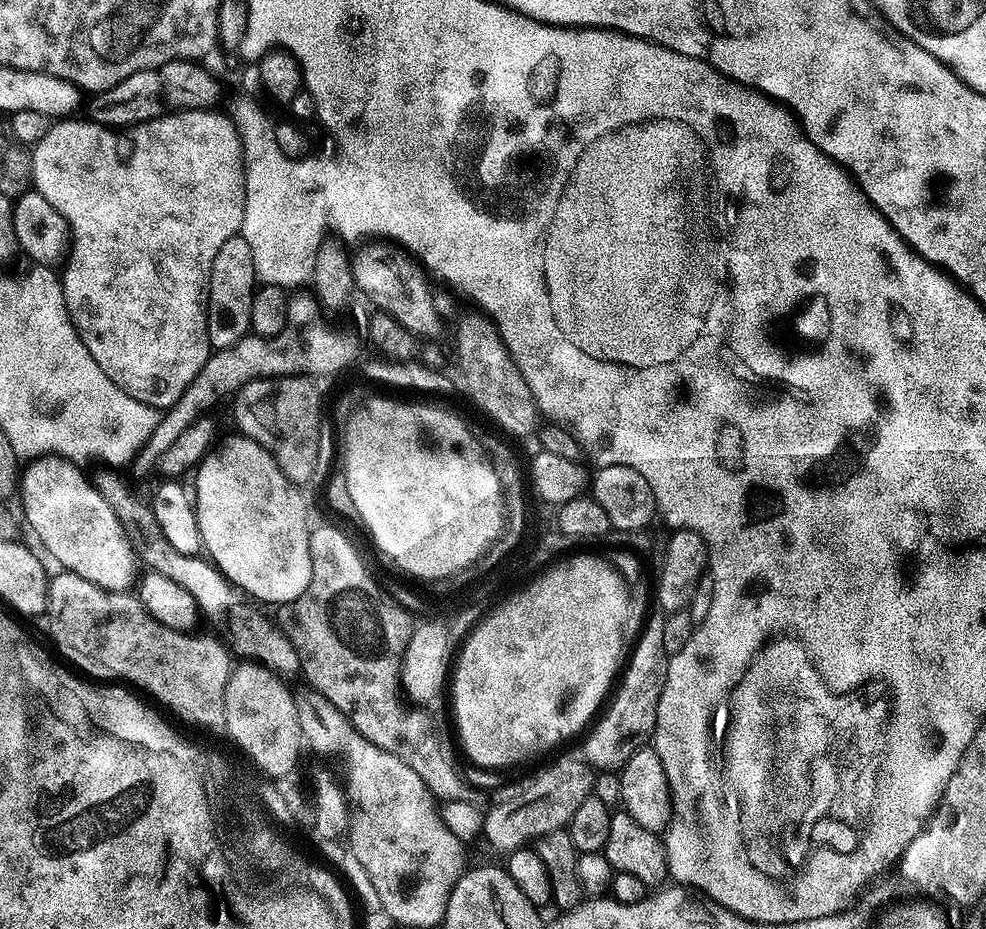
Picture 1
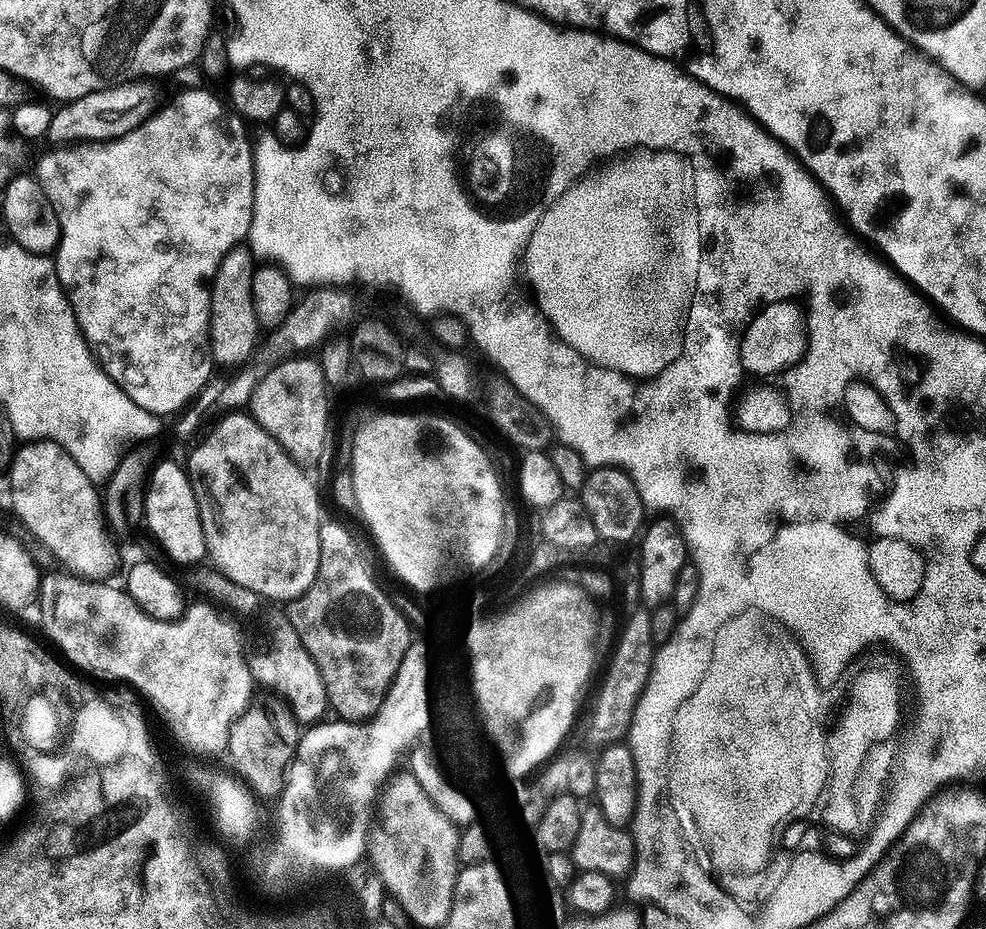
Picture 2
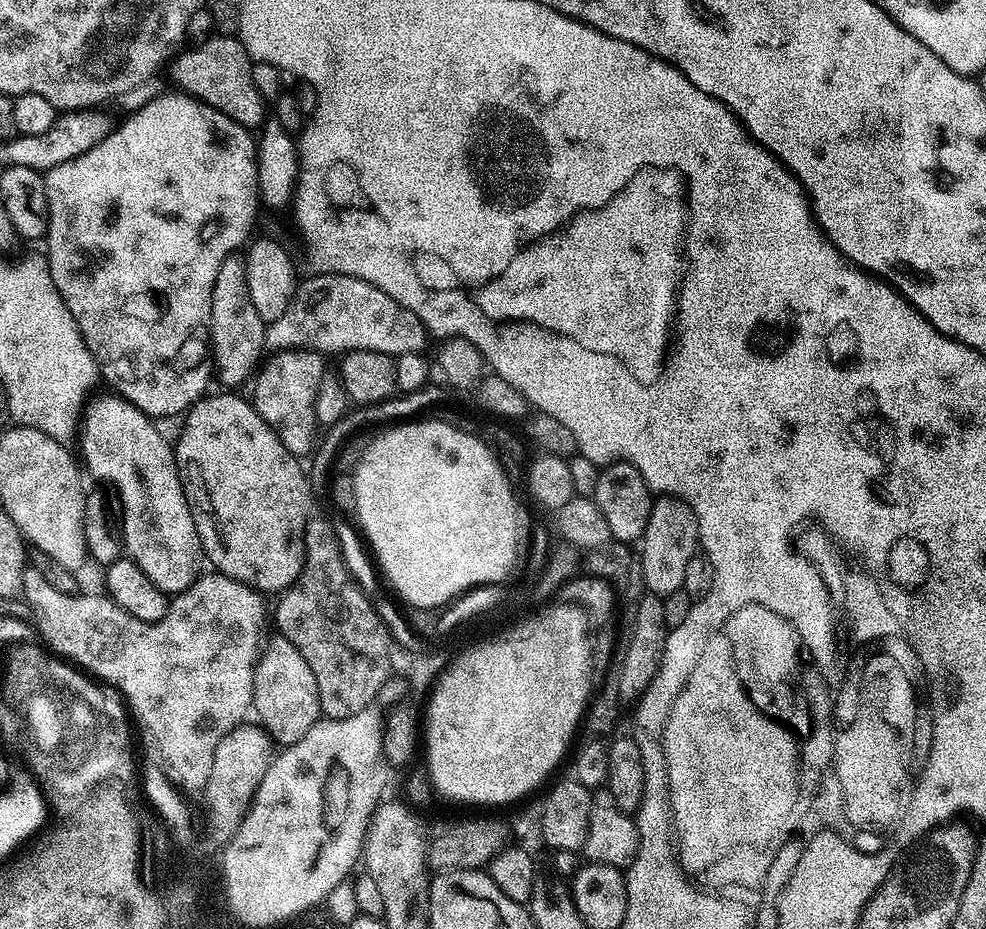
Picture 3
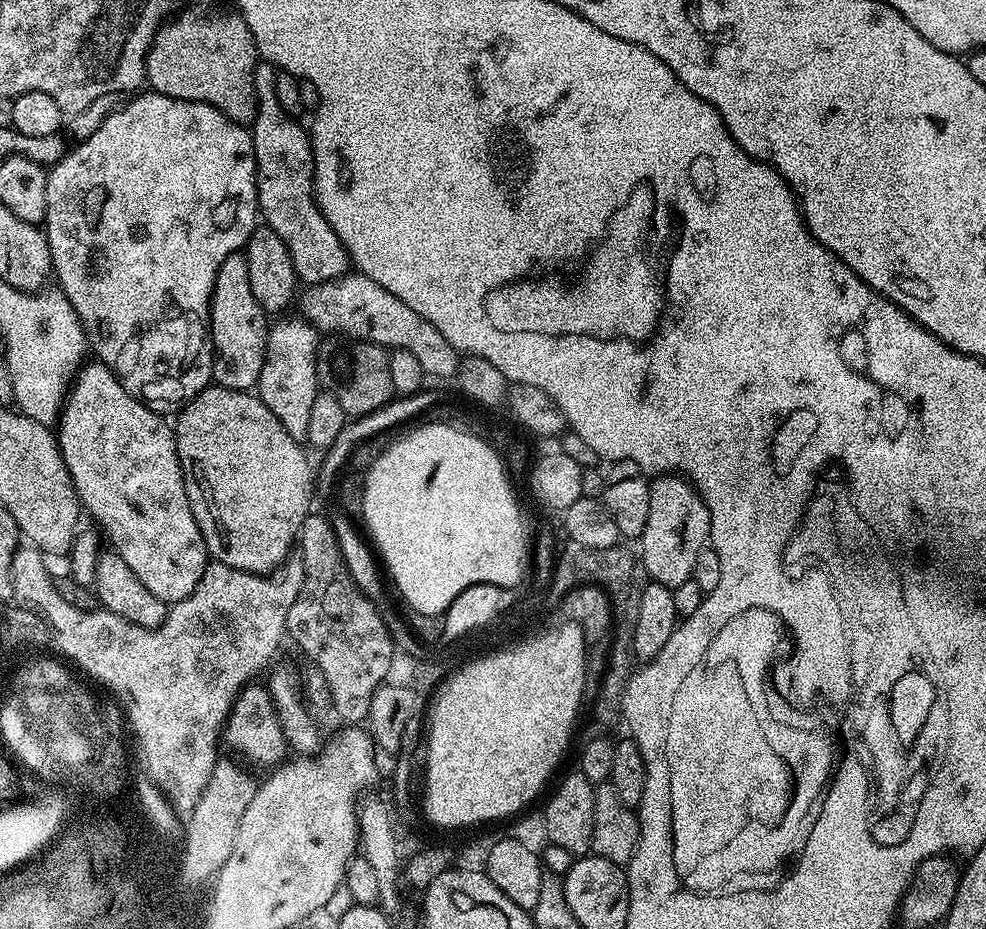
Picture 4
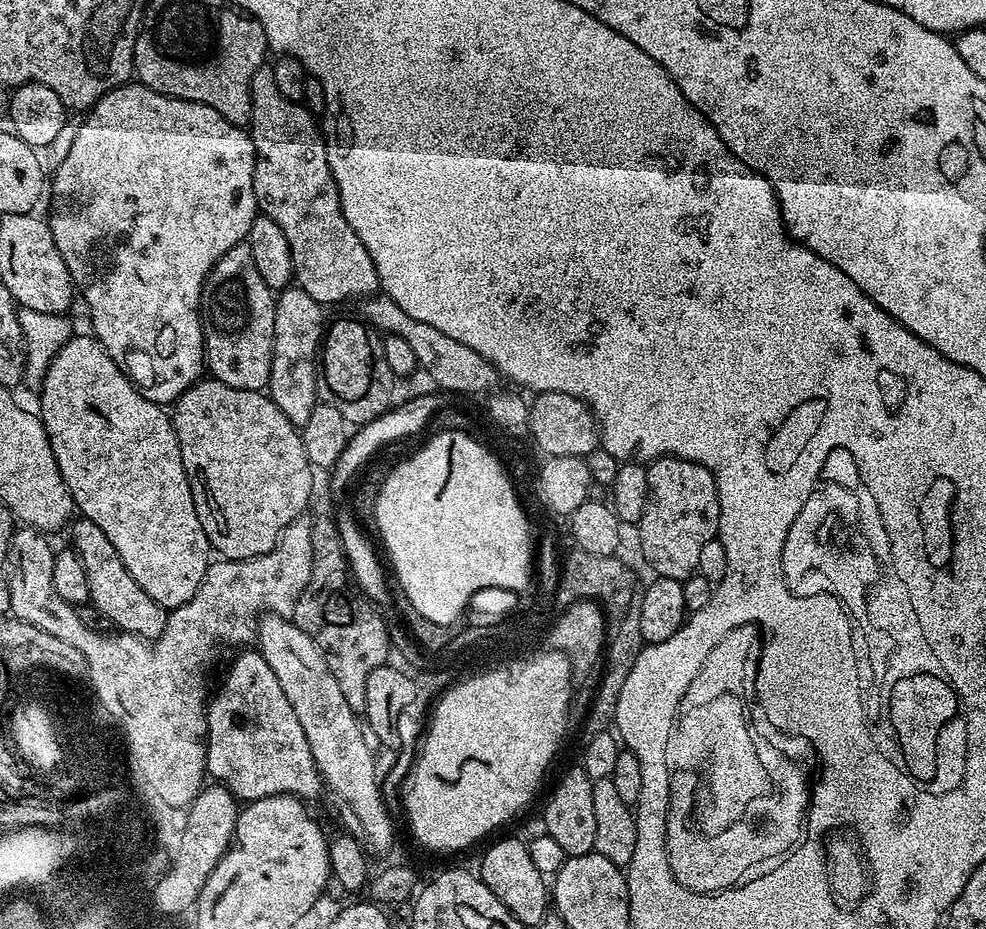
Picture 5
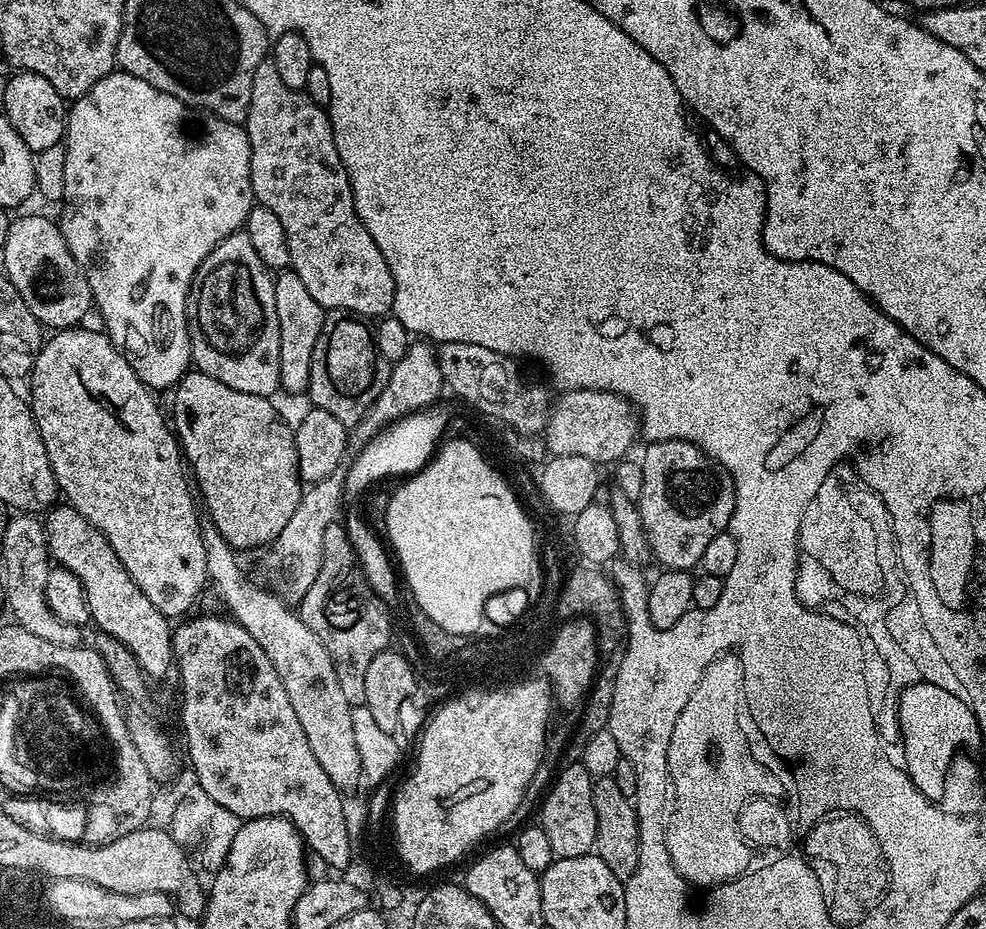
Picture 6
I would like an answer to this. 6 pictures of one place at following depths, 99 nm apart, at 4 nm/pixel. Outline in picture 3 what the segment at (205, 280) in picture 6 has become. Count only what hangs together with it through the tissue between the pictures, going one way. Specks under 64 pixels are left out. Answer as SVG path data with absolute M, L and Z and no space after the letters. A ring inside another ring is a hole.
M236 254L227 256L222 266L218 266L218 278L214 278L210 325L210 359L215 365L215 379L220 379L225 389L236 390L239 389L239 384L244 384L247 380L249 383L254 369L261 363L260 352L265 351L265 327L262 318L258 318L258 310L254 310L254 302L250 299L243 259Z

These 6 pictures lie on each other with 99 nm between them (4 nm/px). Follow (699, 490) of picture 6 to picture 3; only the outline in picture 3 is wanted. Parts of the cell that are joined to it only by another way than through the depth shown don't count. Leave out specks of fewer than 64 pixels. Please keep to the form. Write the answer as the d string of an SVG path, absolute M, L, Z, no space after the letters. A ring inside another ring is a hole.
M660 502L653 503L652 517L648 519L642 543L639 545L640 552L638 551L645 589L661 598L683 589L686 566L690 566L692 557L698 552L696 519L692 509L687 506L675 507L663 508Z

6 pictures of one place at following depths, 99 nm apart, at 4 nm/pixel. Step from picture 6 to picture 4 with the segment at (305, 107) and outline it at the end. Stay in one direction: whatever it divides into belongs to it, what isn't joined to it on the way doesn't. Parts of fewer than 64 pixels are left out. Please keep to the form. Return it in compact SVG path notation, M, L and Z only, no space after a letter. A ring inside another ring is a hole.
M260 62L256 65L256 73L254 74L254 82L256 83L256 117L252 119L250 131L252 134L252 145L256 151L256 203L258 205L259 215L262 217L263 223L267 227L274 230L274 234L278 234L278 238L282 238L282 242L286 242L286 250L290 250L290 258L294 262L294 270L296 271L296 279L305 285L311 286L321 284L322 281L337 280L338 277L345 275L349 271L350 261L348 252L344 248L343 242L338 238L338 234L334 234L334 230L330 226L330 222L326 222L326 218L321 214L320 207L316 204L316 198L312 190L312 179L314 178L314 162L312 161L312 141L309 133L299 123L297 117L286 114L286 110L282 110L282 106L276 97L276 73L277 65L267 62Z

